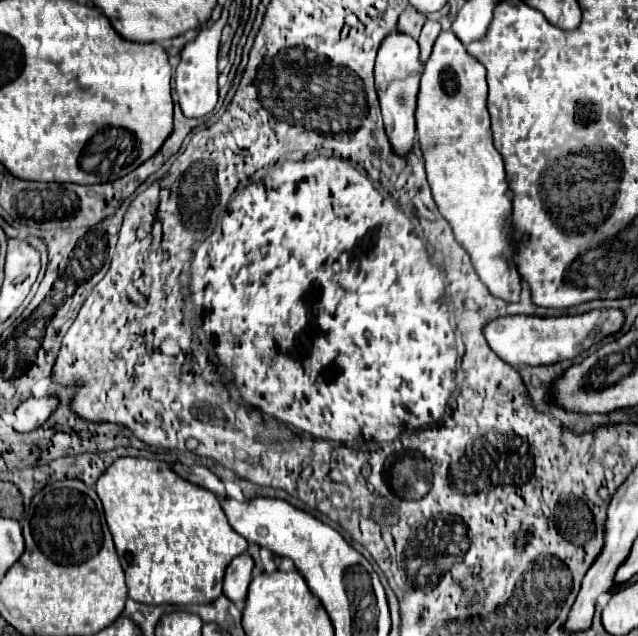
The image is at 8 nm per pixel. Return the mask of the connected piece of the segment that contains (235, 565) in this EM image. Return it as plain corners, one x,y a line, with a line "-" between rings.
249,554
237,556
227,566
223,594
229,596
229,600
233,600
233,602
245,602
247,588
251,582
251,572
253,572
253,558

